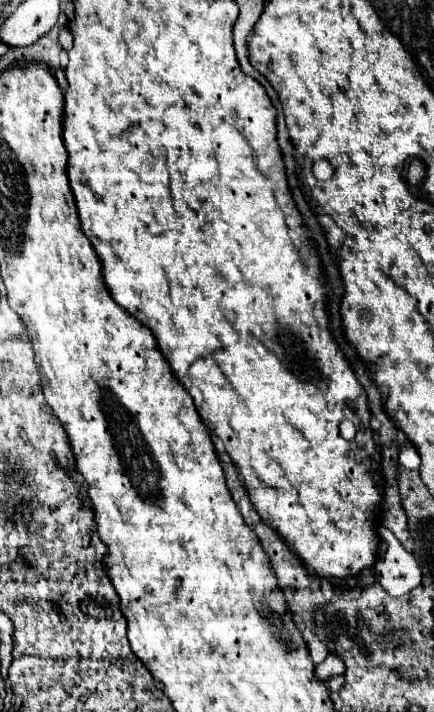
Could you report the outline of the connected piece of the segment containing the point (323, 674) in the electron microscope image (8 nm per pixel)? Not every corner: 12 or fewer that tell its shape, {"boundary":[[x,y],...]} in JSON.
{"boundary":[[328,654],[316,666],[316,676],[326,680],[344,674],[342,658]]}

